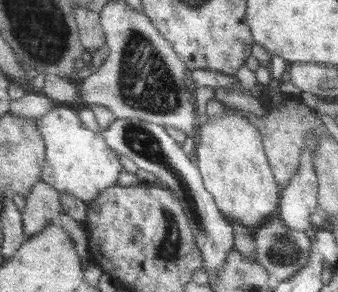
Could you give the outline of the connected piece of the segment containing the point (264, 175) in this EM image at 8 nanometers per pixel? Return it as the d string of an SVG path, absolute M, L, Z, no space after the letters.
M225 107L221 114L217 114L213 118L207 117L205 123L201 127L197 127L198 134L193 155L203 186L212 197L217 209L223 213L225 220L227 222L237 221L237 223L245 225L245 228L253 230L257 229L257 226L265 219L269 219L277 213L280 191L273 180L272 172L264 155L259 131L249 121L245 121L245 117L239 111Z

